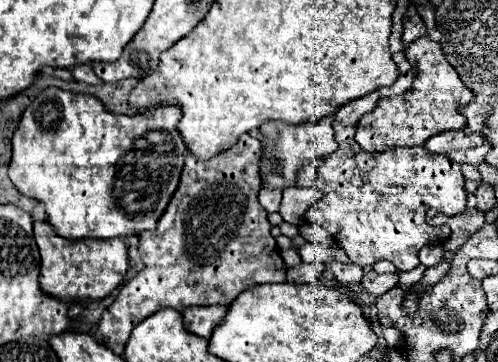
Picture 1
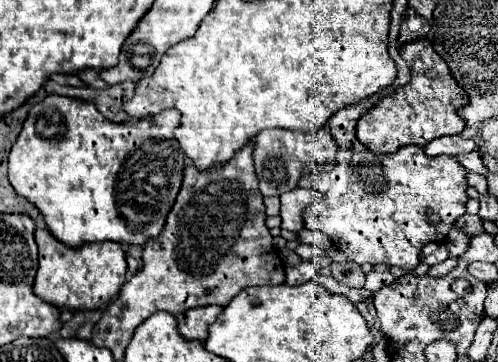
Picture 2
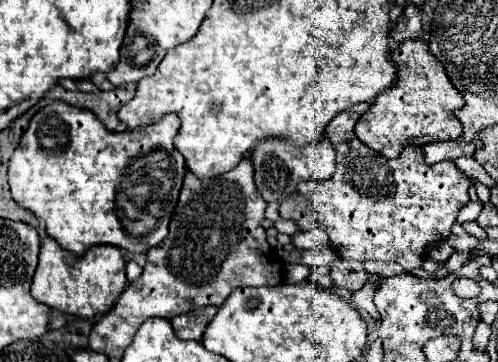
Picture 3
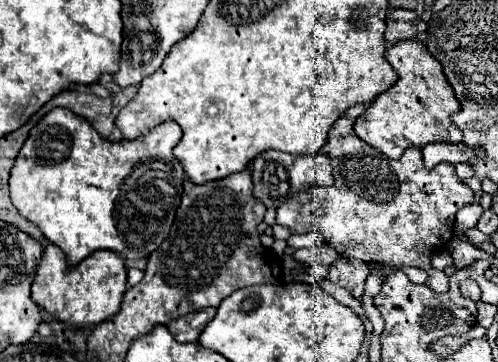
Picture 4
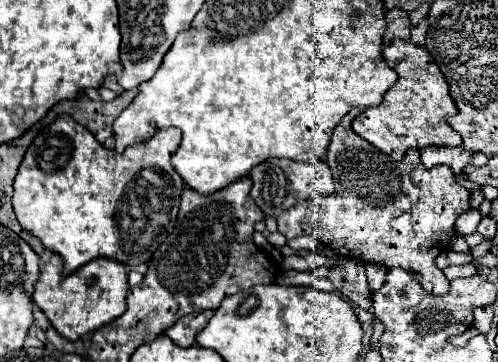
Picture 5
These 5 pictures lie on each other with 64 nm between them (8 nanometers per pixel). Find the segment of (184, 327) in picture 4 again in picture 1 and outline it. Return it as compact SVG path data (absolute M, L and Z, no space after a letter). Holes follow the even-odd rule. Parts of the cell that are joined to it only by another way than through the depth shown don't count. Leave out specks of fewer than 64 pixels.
M192 306L182 312L184 326L188 332L196 336L210 338L214 326L222 322L226 312L228 312L226 306Z

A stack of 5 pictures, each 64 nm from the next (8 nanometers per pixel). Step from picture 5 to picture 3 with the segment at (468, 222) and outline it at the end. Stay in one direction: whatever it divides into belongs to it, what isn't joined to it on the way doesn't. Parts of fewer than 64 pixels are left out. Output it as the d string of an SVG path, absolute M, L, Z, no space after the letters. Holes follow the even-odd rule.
M468 202L462 210L460 210L460 216L458 216L458 222L466 222L466 220L476 220L478 214L480 214L480 208L482 204L480 202Z

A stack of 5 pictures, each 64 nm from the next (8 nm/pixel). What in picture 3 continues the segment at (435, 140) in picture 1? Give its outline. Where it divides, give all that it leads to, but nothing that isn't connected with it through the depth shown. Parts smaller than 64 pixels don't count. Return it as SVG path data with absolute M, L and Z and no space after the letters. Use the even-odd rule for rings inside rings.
M446 140L432 142L424 146L424 160L428 164L436 164L442 160L456 160L458 156L470 156L474 152L472 144L464 144L462 140Z

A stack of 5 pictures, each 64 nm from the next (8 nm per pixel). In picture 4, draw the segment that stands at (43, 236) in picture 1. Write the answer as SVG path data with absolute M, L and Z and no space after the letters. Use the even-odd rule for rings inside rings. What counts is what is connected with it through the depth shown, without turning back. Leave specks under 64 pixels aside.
M48 244L36 278L32 282L32 300L48 310L54 318L68 322L70 326L98 324L108 316L114 316L120 308L122 294L126 292L126 266L124 260L110 250L96 250L80 264L72 266L66 262L64 252L58 246Z

